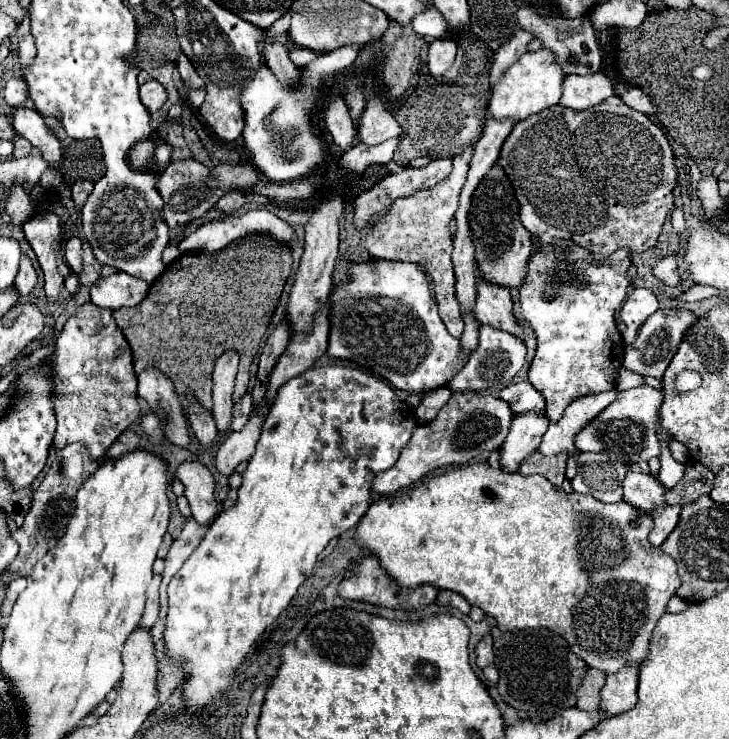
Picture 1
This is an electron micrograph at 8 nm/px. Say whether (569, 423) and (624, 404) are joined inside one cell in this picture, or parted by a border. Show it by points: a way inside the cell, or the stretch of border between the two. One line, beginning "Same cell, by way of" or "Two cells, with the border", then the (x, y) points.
Two cells, with the border (579, 451), (575, 445), (575, 437), (578, 435), (578, 432), (610, 406), (621, 392)

